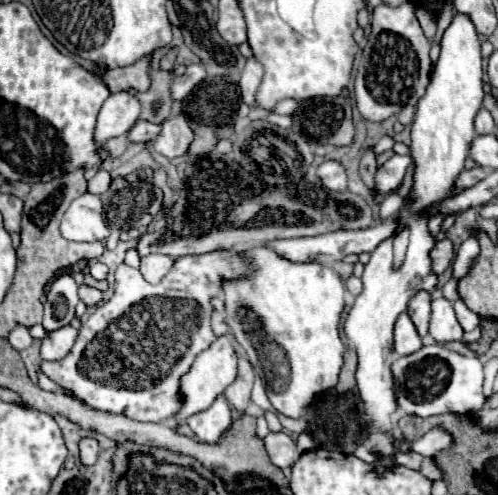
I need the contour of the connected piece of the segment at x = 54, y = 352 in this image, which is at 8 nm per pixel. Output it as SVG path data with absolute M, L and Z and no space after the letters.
M65 326L55 332L49 332L43 340L43 346L41 346L41 360L55 362L55 360L65 358L77 338L77 332L79 330L73 326Z

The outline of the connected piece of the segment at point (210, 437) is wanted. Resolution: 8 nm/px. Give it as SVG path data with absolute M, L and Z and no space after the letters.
M219 396L207 410L187 418L187 424L195 432L199 442L215 444L221 434L231 426L231 408L225 396Z

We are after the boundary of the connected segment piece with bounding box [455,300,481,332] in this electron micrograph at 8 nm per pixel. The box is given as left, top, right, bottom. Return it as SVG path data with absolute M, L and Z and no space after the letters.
M457 300L457 302L455 302L455 314L457 314L457 320L459 320L459 324L461 324L461 328L463 328L465 332L469 332L469 330L473 330L473 328L479 326L479 320L481 320L481 318L479 318L475 312L471 312L471 310L465 306L463 300Z

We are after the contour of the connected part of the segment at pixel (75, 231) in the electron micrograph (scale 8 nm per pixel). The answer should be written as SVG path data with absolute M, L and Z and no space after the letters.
M83 194L65 212L61 220L61 234L75 242L97 242L109 236L103 216L103 204L95 194Z

